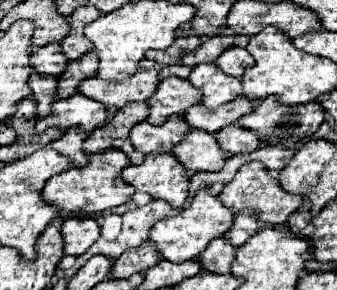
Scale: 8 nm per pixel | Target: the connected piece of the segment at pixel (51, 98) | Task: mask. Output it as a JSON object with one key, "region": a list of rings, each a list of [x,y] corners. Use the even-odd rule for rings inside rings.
{"region":[[[34,73],[28,83],[32,87],[32,97],[38,101],[38,117],[40,119],[48,117],[52,113],[52,103],[56,101],[58,79],[52,77],[52,75]]]}

